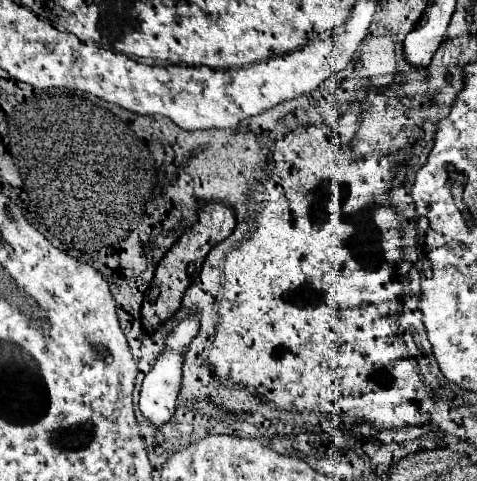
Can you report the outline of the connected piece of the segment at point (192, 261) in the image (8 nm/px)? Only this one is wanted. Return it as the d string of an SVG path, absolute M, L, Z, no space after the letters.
M202 202L200 220L192 228L188 228L180 236L180 240L168 250L168 254L160 260L160 264L156 268L156 274L154 274L154 280L144 294L142 328L146 330L146 334L154 334L166 320L170 320L180 310L180 304L182 304L182 298L184 298L186 290L190 288L192 280L200 276L206 254L218 242L226 240L232 234L234 226L236 226L236 216L228 206L224 206L220 202Z

